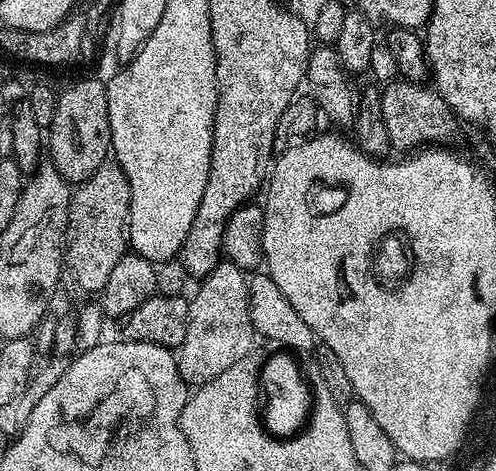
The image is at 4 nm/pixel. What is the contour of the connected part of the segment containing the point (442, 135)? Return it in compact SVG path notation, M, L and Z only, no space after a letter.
M394 80L381 91L381 109L385 112L386 121L389 124L389 131L395 132L398 142L406 146L407 151L413 152L418 148L433 148L438 144L449 144L457 134L459 119L453 113L453 109L439 96L432 85L420 82L408 82L406 80Z

